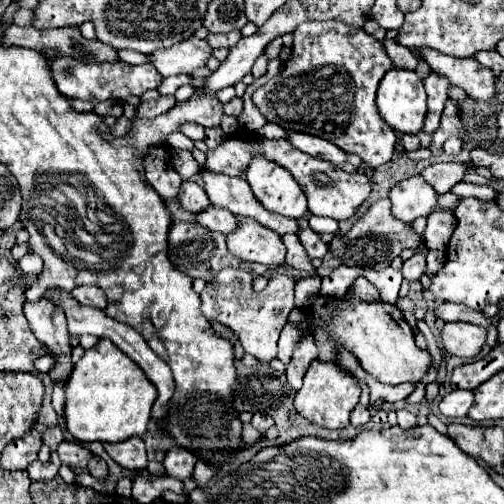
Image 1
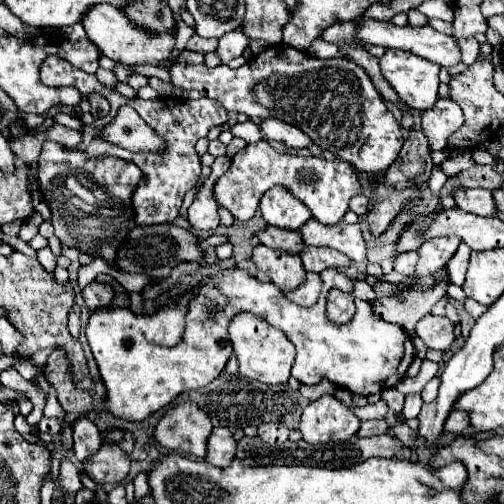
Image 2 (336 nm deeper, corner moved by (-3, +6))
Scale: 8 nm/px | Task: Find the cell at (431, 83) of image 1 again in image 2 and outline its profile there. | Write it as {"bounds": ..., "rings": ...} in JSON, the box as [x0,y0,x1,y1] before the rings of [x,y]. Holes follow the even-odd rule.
{"bounds":[422,98,462,150],"rings":[[[438,98],[432,108],[422,112],[422,132],[426,134],[432,150],[444,148],[448,136],[456,132],[462,122],[462,110],[450,98]]]}

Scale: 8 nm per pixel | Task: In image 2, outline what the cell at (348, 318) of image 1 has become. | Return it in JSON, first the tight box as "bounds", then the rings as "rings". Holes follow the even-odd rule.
{"bounds":[86,268,414,422],"rings":[[[238,268],[218,272],[216,276],[204,280],[208,282],[208,288],[200,290],[196,296],[196,300],[204,300],[204,330],[198,332],[200,336],[190,336],[186,324],[182,342],[176,346],[164,346],[164,340],[158,338],[158,332],[162,330],[150,330],[148,316],[136,316],[128,308],[92,312],[86,338],[106,388],[106,410],[116,418],[138,422],[168,406],[180,392],[210,384],[224,370],[224,364],[232,354],[226,328],[230,318],[240,310],[258,314],[288,336],[288,340],[296,346],[292,376],[302,384],[316,384],[324,376],[362,396],[394,388],[414,360],[410,336],[406,336],[402,326],[376,318],[372,304],[360,298],[354,300],[356,314],[348,324],[338,326],[330,322],[324,316],[324,298],[328,290],[338,288],[352,292],[352,284],[336,268],[326,268],[319,275],[322,278],[320,300],[312,308],[302,308],[288,302],[272,282],[262,282]]]}

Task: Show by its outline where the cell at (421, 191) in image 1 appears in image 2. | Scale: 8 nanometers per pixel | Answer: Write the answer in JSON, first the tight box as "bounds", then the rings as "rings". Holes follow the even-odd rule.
{"bounds":[454,188,496,216],"rings":[[[466,188],[466,190],[454,190],[454,200],[458,204],[458,208],[466,210],[466,212],[474,212],[480,216],[492,216],[496,212],[494,206],[494,198],[490,194],[490,190],[486,188]]]}

